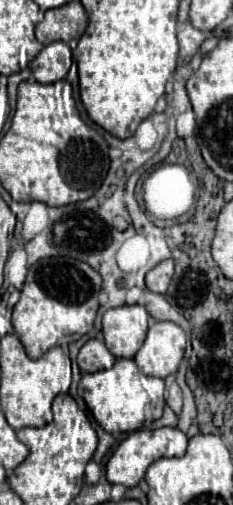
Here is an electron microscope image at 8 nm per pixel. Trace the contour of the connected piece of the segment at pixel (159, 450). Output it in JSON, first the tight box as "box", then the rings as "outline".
{"box":[105,427,187,487],"outline":[[[161,427],[155,431],[147,431],[147,429],[133,431],[125,441],[119,443],[119,447],[109,457],[109,461],[105,465],[107,481],[121,483],[125,487],[135,487],[145,477],[145,471],[153,461],[157,461],[161,457],[181,457],[185,453],[185,449],[187,449],[187,435],[183,431],[179,431],[177,427]]]}

